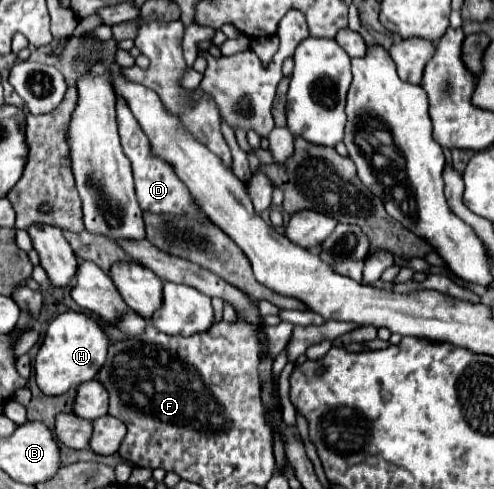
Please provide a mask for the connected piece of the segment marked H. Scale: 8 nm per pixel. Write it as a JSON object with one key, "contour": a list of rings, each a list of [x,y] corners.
{"contour":[[[74,310],[56,316],[50,322],[46,338],[34,360],[34,376],[38,386],[42,388],[44,394],[58,396],[58,394],[66,394],[70,388],[76,388],[86,380],[96,378],[96,374],[106,362],[108,346],[110,340],[104,334],[104,326],[98,318]]]}

